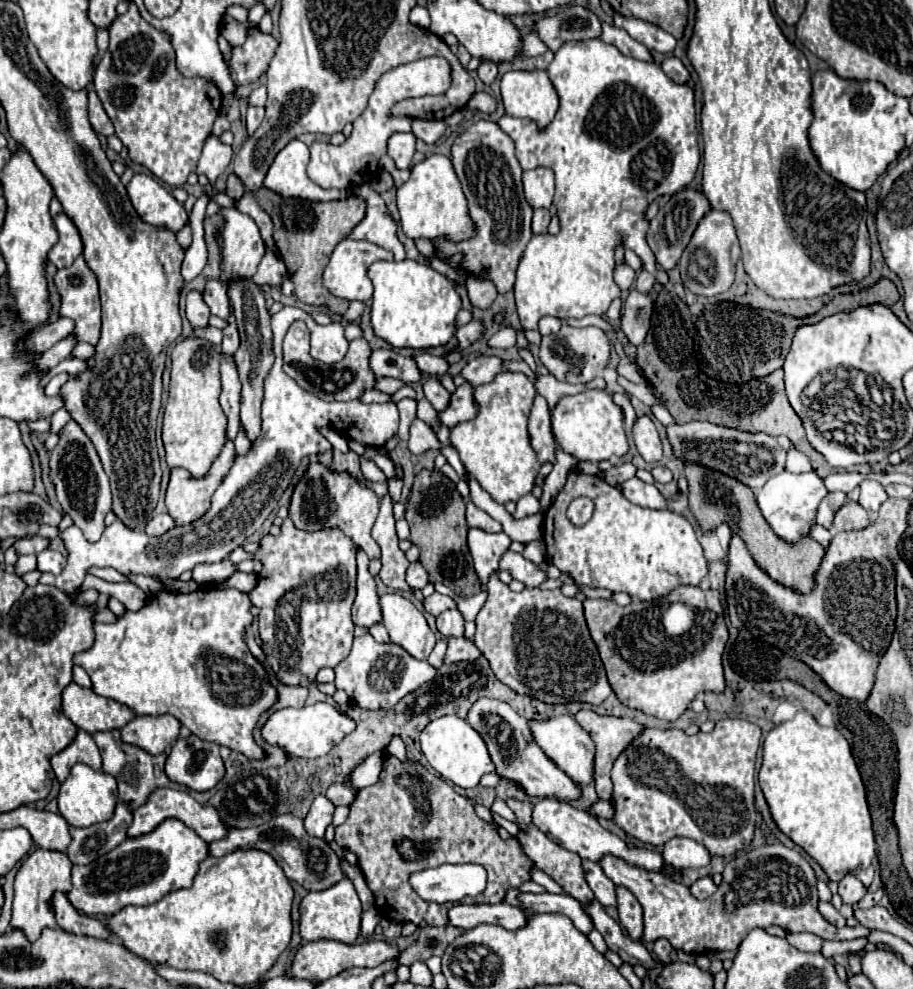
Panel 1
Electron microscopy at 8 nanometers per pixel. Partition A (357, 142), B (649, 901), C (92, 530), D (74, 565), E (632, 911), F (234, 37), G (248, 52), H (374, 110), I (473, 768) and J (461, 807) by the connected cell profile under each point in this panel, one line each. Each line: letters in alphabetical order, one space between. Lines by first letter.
A H
B
C
D
E
F
G
I
J

